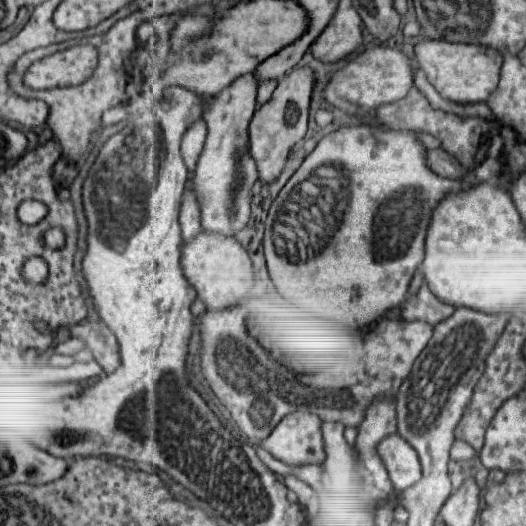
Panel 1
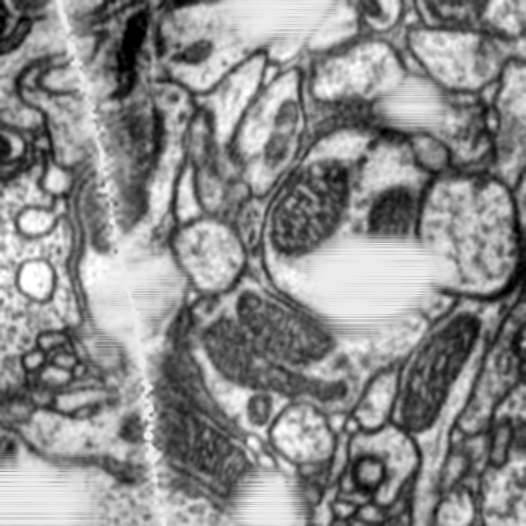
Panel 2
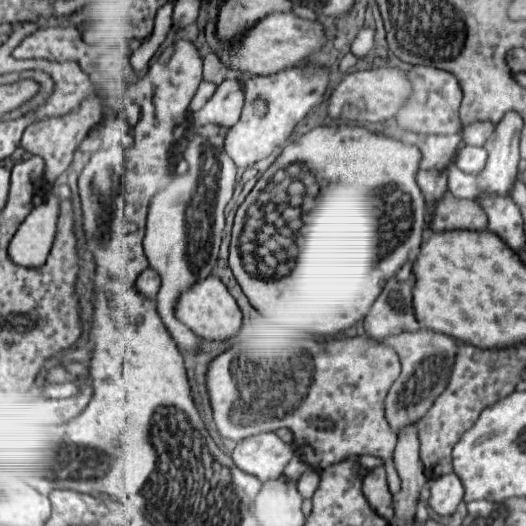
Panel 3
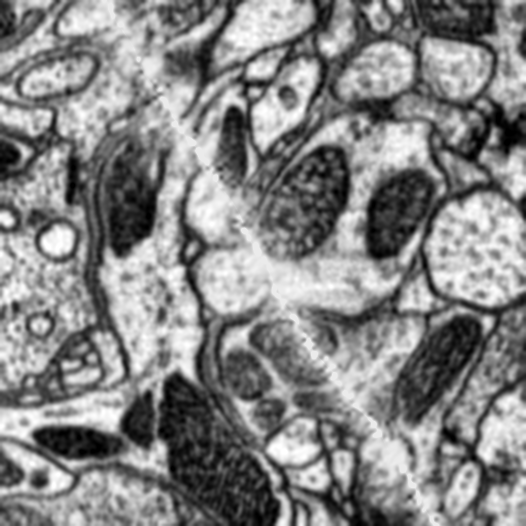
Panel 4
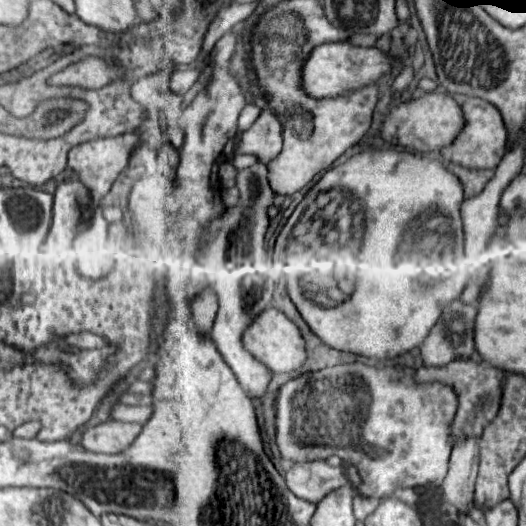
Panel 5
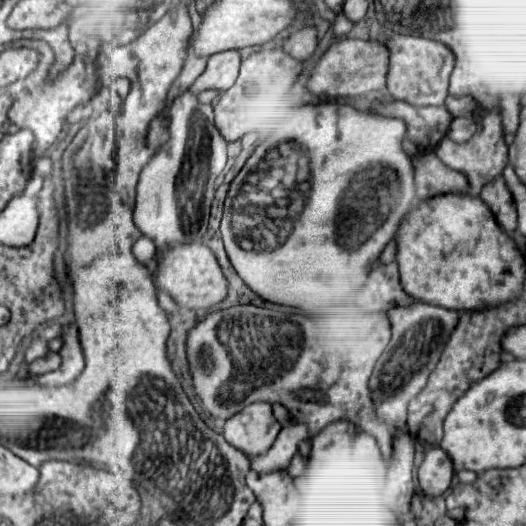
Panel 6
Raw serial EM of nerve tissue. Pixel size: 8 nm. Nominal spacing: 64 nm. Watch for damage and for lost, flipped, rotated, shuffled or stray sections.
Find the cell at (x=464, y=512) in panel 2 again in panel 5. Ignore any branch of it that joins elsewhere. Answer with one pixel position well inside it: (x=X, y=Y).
(x=502, y=521)

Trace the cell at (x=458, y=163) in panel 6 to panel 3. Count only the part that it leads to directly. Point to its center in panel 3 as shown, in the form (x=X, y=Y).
(x=501, y=172)

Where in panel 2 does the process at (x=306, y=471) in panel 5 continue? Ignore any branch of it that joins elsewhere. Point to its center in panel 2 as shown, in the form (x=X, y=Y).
(x=301, y=434)

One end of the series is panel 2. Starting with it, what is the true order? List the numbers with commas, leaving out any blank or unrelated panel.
2, 1, 4, 6, 3, 5

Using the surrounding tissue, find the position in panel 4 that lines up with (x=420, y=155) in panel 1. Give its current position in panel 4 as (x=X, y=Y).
(x=416, y=149)

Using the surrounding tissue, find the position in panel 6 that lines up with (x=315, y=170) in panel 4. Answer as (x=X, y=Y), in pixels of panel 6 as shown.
(x=279, y=169)

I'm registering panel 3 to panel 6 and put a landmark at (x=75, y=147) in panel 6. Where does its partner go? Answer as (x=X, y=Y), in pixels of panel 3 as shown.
(x=85, y=175)

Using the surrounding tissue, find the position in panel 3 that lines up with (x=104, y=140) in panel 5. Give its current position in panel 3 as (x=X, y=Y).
(x=60, y=116)

